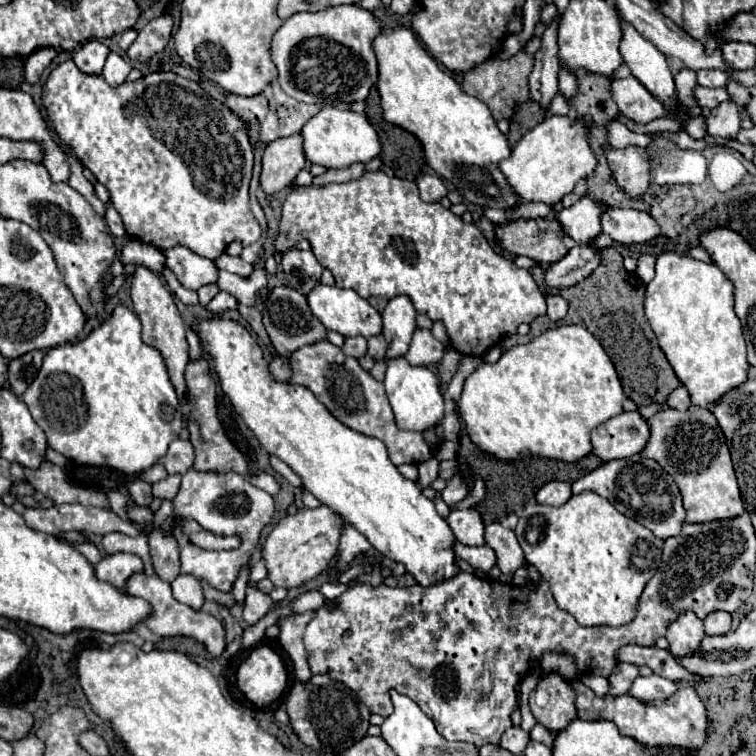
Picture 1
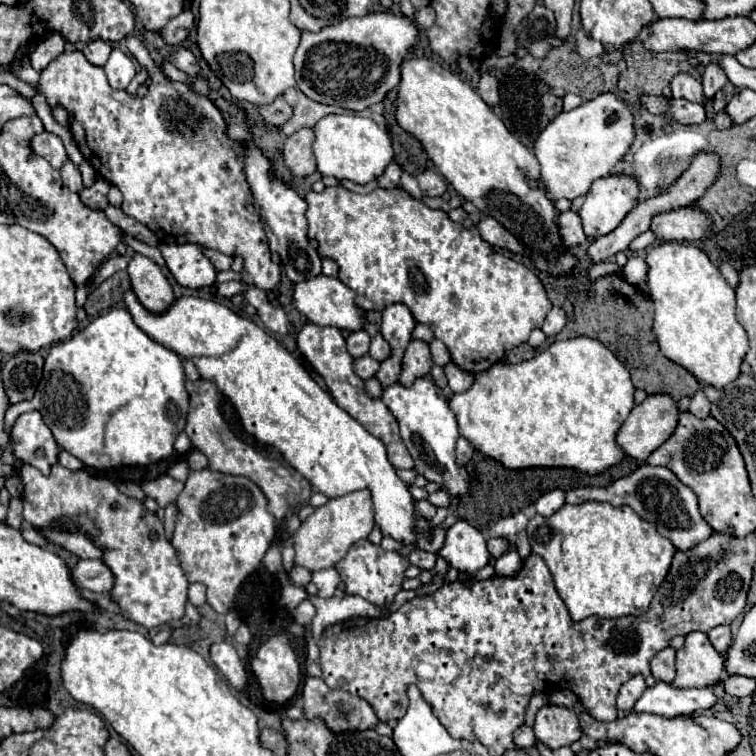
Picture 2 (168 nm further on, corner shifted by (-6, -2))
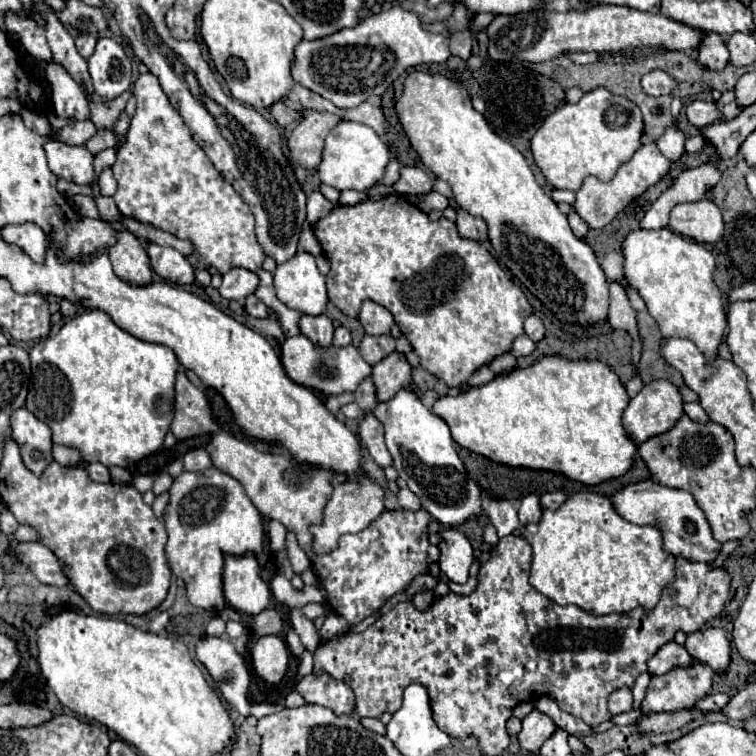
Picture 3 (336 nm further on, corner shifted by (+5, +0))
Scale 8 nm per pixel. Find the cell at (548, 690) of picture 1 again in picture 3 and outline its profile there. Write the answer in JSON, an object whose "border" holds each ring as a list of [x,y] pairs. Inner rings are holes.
{"border":[[[532,709],[532,713],[528,713],[524,719],[522,719],[522,729],[518,733],[518,741],[520,741],[520,747],[530,751],[530,753],[538,753],[540,745],[556,731],[556,723],[540,713],[538,709]]]}

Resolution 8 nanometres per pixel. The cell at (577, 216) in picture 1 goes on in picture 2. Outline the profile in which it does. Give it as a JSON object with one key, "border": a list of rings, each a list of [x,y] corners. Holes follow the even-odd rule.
{"border":[[[615,175],[597,179],[579,211],[583,231],[587,237],[601,237],[611,233],[623,217],[637,203],[639,187],[633,177]]]}

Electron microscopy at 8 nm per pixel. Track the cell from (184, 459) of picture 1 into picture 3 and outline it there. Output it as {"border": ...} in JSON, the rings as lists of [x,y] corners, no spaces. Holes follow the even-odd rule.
{"border":[[[192,449],[184,455],[184,469],[186,471],[194,471],[194,473],[202,473],[208,467],[212,467],[212,457],[208,455],[206,449]]]}

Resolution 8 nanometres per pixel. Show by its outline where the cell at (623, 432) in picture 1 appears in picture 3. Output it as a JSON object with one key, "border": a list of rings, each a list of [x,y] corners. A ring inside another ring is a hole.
{"border":[[[656,379],[648,385],[644,385],[642,391],[630,401],[628,409],[624,411],[622,423],[624,423],[624,429],[630,433],[630,437],[636,443],[642,443],[648,437],[654,437],[654,435],[660,435],[660,433],[672,429],[676,425],[676,421],[682,417],[682,413],[684,413],[684,401],[682,401],[680,389],[666,379]]]}

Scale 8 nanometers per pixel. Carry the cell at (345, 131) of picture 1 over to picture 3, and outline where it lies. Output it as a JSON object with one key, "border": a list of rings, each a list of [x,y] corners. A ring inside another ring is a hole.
{"border":[[[340,121],[340,125],[336,125],[326,137],[324,157],[318,167],[318,175],[324,185],[330,185],[338,191],[346,189],[366,191],[372,185],[380,183],[388,163],[390,163],[388,147],[382,143],[382,139],[376,135],[374,129],[354,121]]]}

